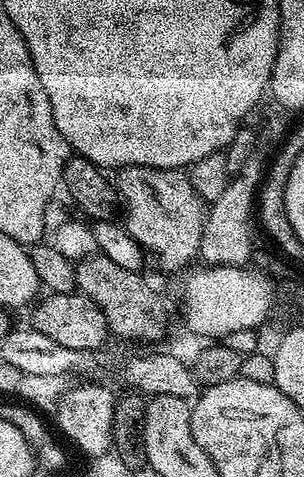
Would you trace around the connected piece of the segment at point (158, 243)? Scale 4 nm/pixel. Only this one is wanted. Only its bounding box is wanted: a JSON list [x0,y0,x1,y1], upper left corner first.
[115,165,207,273]

